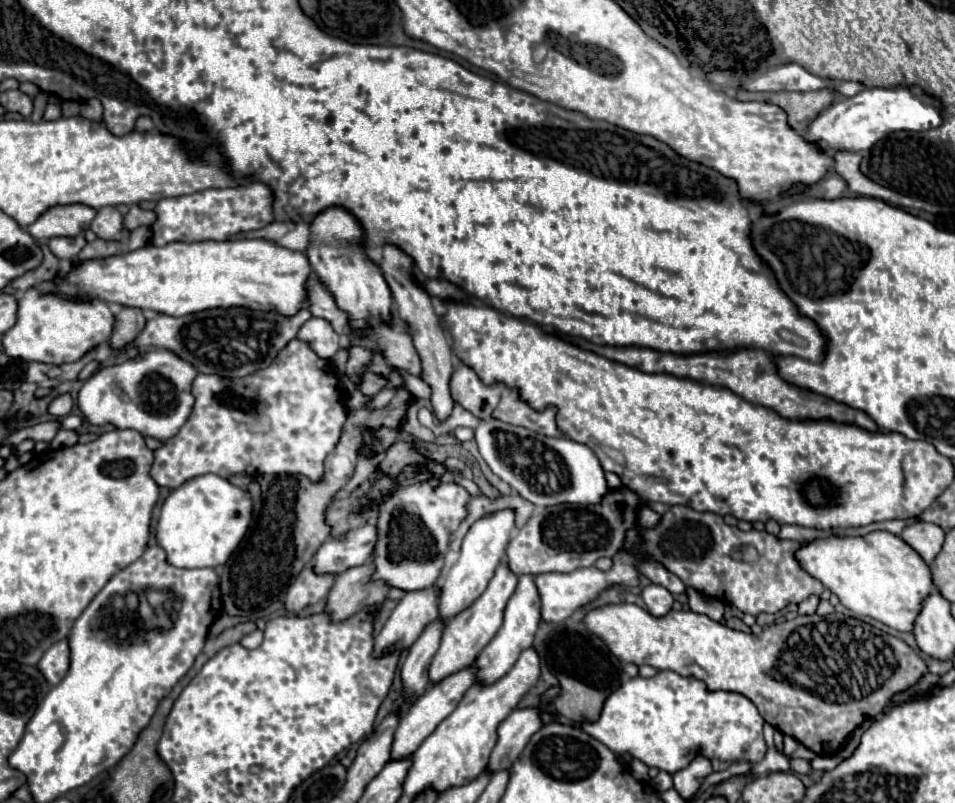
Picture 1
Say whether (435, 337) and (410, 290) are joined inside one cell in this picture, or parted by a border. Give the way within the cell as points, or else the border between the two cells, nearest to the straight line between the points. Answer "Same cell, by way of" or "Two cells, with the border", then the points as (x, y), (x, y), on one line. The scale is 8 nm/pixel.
Same cell, by way of (428, 308)

